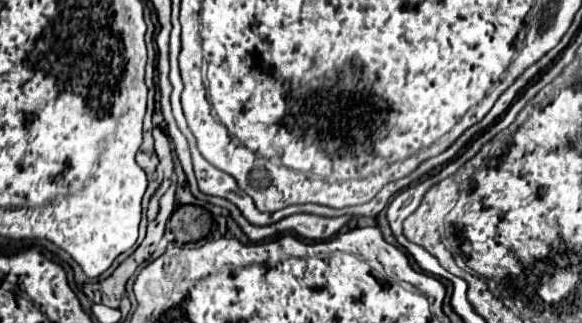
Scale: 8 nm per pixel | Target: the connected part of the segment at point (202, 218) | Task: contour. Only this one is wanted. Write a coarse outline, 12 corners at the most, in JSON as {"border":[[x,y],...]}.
{"border":[[181,205],[169,219],[179,243],[201,241],[211,215],[197,205]]}

